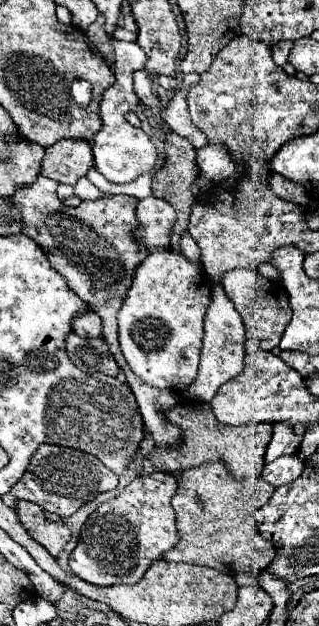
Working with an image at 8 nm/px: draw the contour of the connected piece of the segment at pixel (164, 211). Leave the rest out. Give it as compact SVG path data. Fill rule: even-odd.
M155 195L137 201L137 221L135 239L137 245L147 253L155 253L157 249L169 249L171 245L171 229L177 219L177 211L171 203L157 199Z

